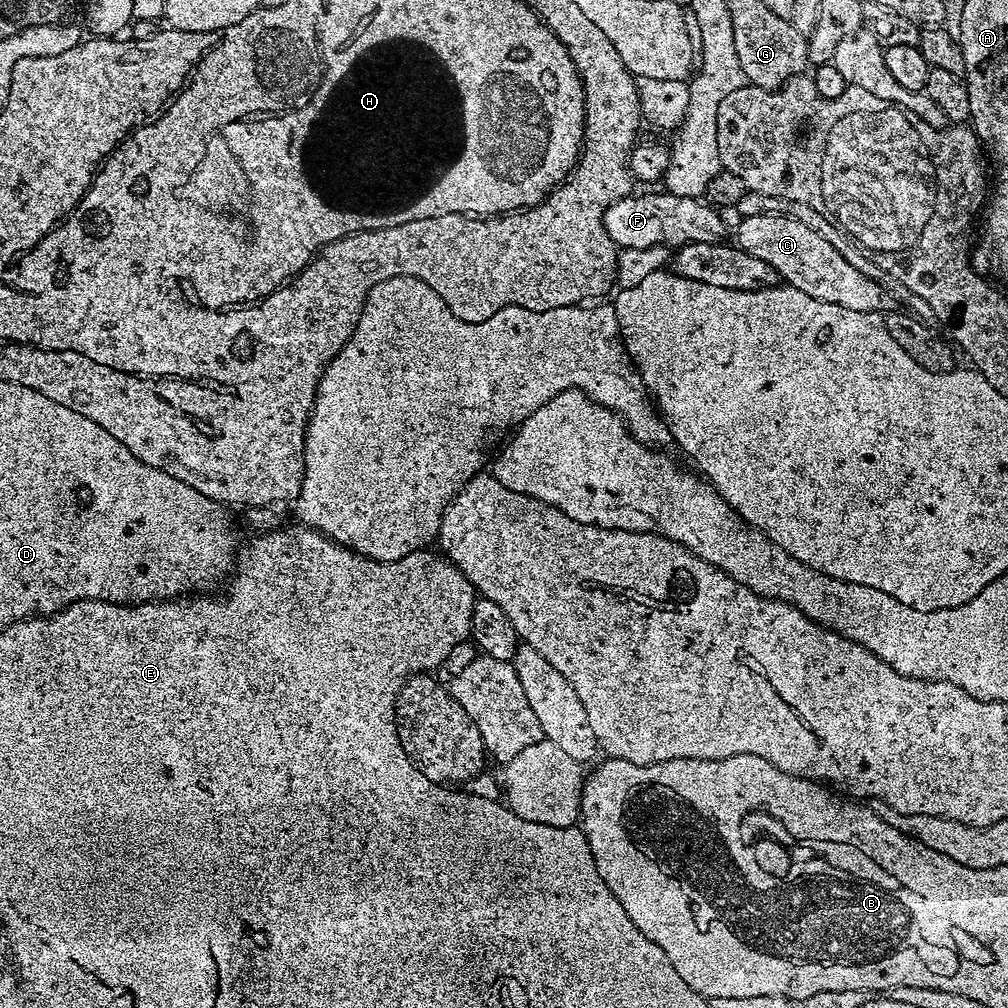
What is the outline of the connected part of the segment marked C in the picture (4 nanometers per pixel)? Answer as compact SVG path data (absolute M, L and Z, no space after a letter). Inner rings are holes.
M746 216L734 229L734 236L736 247L774 266L787 287L802 290L802 294L810 294L810 298L818 298L846 310L881 314L893 307L893 297L884 293L880 280L872 280L862 274L862 270L854 270L854 266L850 266L850 262L846 262L846 258L842 258L826 238L822 238L822 234L814 234L814 230L810 230L810 226L802 226L802 222L788 216Z

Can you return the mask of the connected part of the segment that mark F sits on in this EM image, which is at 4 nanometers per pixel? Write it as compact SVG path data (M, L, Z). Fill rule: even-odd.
M652 190L649 196L629 194L604 211L604 228L617 249L649 248L650 246L679 246L690 242L723 241L726 229L719 211L695 196L676 196L667 190Z

